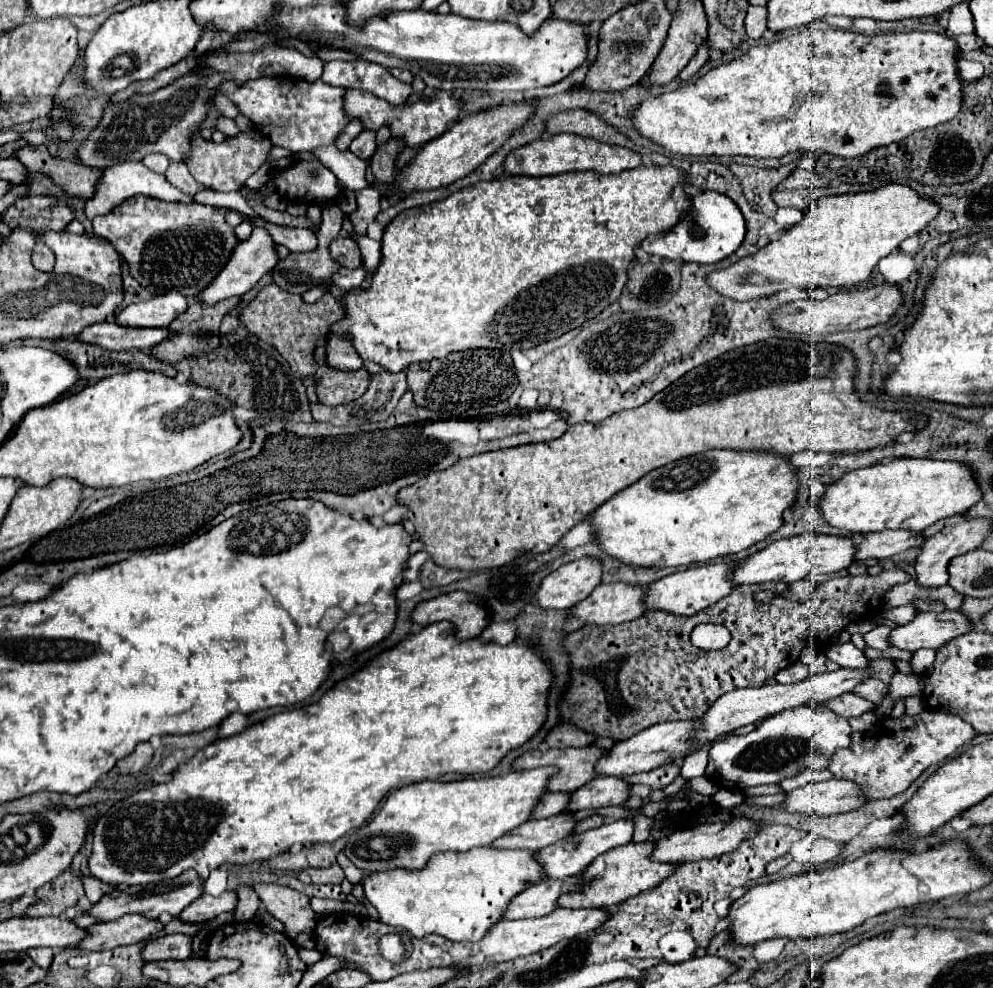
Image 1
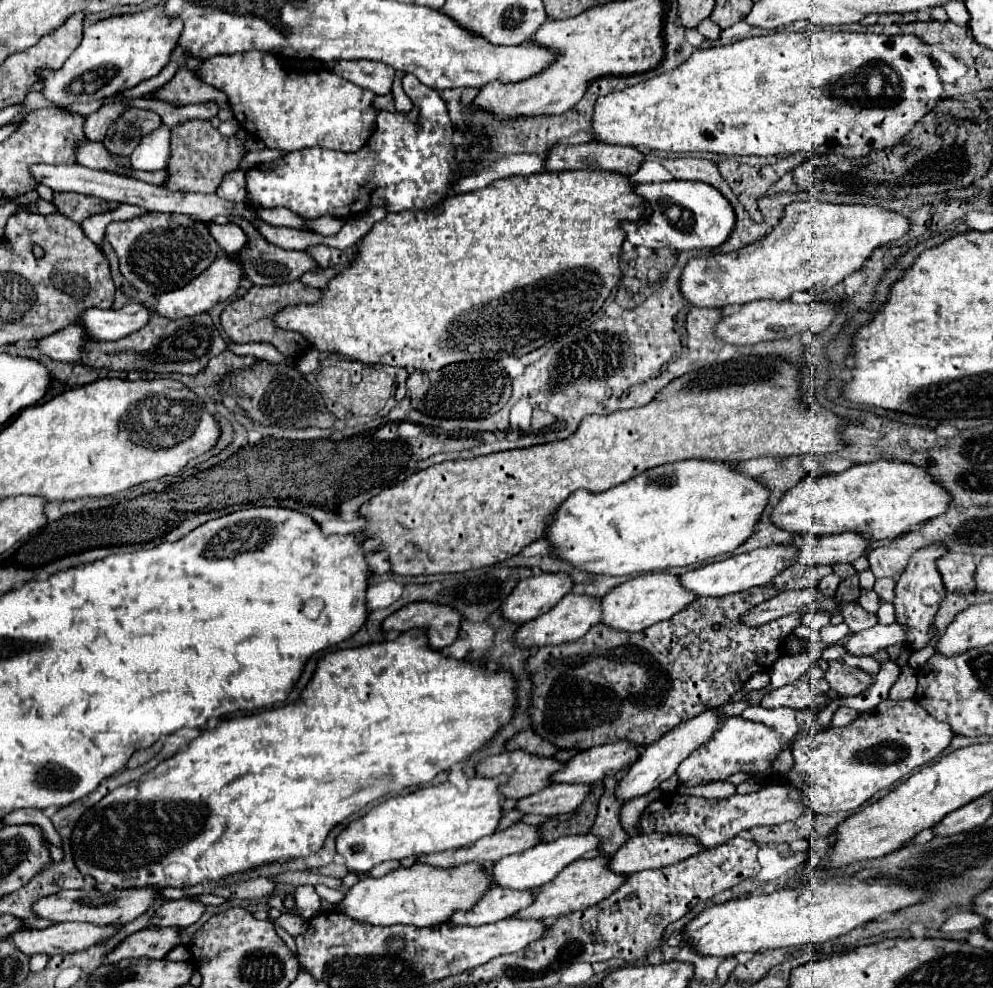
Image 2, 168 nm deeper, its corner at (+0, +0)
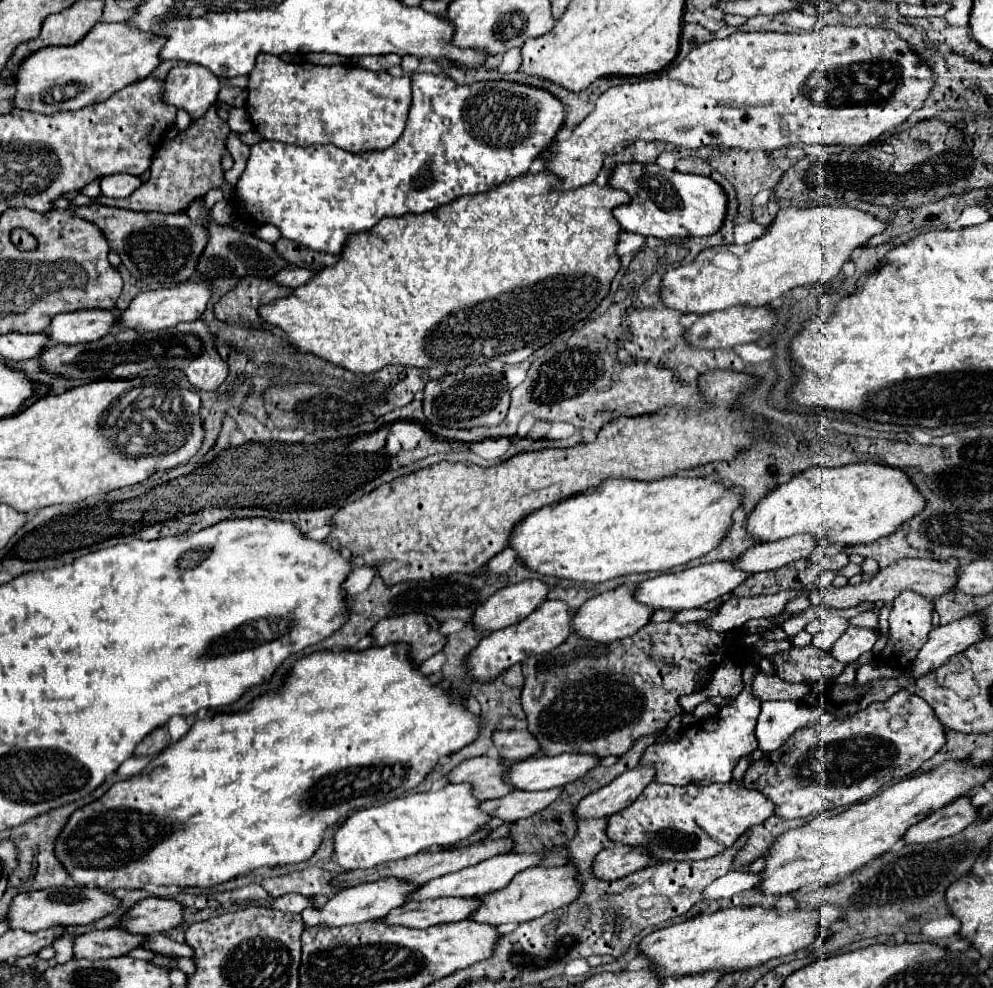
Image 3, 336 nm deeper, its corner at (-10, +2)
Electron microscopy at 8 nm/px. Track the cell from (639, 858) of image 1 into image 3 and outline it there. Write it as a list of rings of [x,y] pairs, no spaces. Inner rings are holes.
[[[564,864],[556,868],[528,868],[520,872],[510,886],[504,890],[484,894],[484,904],[472,914],[472,920],[486,922],[486,924],[522,924],[528,920],[534,920],[538,916],[544,916],[556,908],[564,908],[572,904],[572,900],[580,896],[580,878],[578,868],[574,864]]]

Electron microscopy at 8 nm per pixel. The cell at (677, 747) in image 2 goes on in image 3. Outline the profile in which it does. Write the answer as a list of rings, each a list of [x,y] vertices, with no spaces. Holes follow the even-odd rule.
[[[636,766],[624,772],[622,776],[618,776],[616,780],[612,780],[610,784],[606,784],[604,788],[586,796],[578,804],[576,816],[578,818],[608,818],[620,812],[622,808],[626,808],[628,804],[632,804],[636,796],[640,796],[640,792],[654,780],[656,780],[656,768]]]

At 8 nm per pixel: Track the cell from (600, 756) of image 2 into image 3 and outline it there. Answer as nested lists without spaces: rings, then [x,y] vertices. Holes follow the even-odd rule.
[[[584,752],[560,754],[554,758],[526,758],[512,766],[506,782],[520,790],[548,790],[570,784],[596,766],[602,766],[602,758]]]

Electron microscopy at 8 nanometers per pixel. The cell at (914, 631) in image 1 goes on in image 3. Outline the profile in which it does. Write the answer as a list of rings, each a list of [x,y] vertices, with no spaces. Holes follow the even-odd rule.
[[[850,626],[844,636],[832,646],[832,656],[844,664],[852,664],[858,660],[860,654],[870,652],[878,642],[878,632],[872,628],[858,628]]]

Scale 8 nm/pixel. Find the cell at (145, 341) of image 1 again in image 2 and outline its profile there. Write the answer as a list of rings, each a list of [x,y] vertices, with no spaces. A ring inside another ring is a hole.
[[[66,326],[52,336],[36,340],[36,348],[48,356],[50,360],[60,360],[60,362],[76,362],[80,358],[82,346],[86,340],[82,338],[80,326]]]

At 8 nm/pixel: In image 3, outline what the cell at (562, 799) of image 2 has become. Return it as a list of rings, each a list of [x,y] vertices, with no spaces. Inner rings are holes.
[[[552,788],[542,792],[520,790],[520,792],[510,792],[504,798],[486,800],[480,808],[486,810],[490,816],[502,818],[504,822],[516,822],[522,818],[530,818],[532,814],[548,808],[560,796],[560,792],[562,788]]]

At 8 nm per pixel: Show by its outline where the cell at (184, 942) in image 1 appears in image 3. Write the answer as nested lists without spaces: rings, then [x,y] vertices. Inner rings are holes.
[[[110,928],[78,936],[74,940],[74,954],[76,960],[108,960],[130,954],[134,948],[144,946],[144,940],[148,940],[148,936],[136,936],[132,932],[124,932],[122,928]]]

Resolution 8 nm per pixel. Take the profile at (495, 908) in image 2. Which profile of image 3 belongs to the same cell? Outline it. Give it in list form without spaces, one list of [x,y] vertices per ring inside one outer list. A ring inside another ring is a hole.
[[[436,898],[424,902],[410,902],[402,908],[392,910],[384,918],[384,922],[410,928],[428,928],[434,924],[466,920],[472,916],[476,906],[480,906],[480,898]]]

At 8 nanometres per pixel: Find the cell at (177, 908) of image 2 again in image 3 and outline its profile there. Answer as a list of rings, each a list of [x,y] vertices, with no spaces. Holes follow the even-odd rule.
[[[146,898],[138,902],[122,920],[122,928],[136,934],[154,936],[184,922],[184,906],[172,898]]]

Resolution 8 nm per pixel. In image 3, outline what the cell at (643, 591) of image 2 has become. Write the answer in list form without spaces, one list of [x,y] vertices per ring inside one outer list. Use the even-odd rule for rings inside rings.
[[[620,584],[608,592],[602,592],[602,594],[590,598],[586,604],[582,604],[578,608],[578,612],[574,616],[574,632],[582,638],[590,638],[590,640],[608,644],[616,638],[632,636],[634,632],[644,628],[650,622],[650,616],[654,612],[652,612],[652,608],[644,608],[644,604],[636,604],[636,596],[632,596],[632,592],[636,592],[636,584],[634,586]]]

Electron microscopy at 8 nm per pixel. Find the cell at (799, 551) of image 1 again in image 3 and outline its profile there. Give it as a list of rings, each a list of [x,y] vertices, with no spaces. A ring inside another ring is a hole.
[[[724,560],[724,562],[712,562],[712,564],[702,564],[696,568],[686,568],[680,572],[672,572],[672,574],[660,574],[656,578],[644,580],[642,584],[638,584],[638,592],[636,592],[636,600],[650,604],[652,608],[660,610],[660,608],[668,608],[668,610],[690,610],[690,608],[700,608],[716,598],[728,596],[734,588],[738,588],[744,580],[748,580],[752,572],[744,572],[740,568],[736,568],[734,562]]]

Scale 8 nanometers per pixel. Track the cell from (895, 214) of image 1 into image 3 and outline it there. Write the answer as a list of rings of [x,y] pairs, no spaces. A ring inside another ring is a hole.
[[[790,206],[776,214],[770,230],[758,240],[742,246],[706,248],[690,264],[670,270],[664,276],[660,296],[668,308],[684,314],[708,314],[738,304],[766,306],[796,286],[834,280],[850,254],[886,228],[886,222],[850,206],[814,206],[806,210]]]

